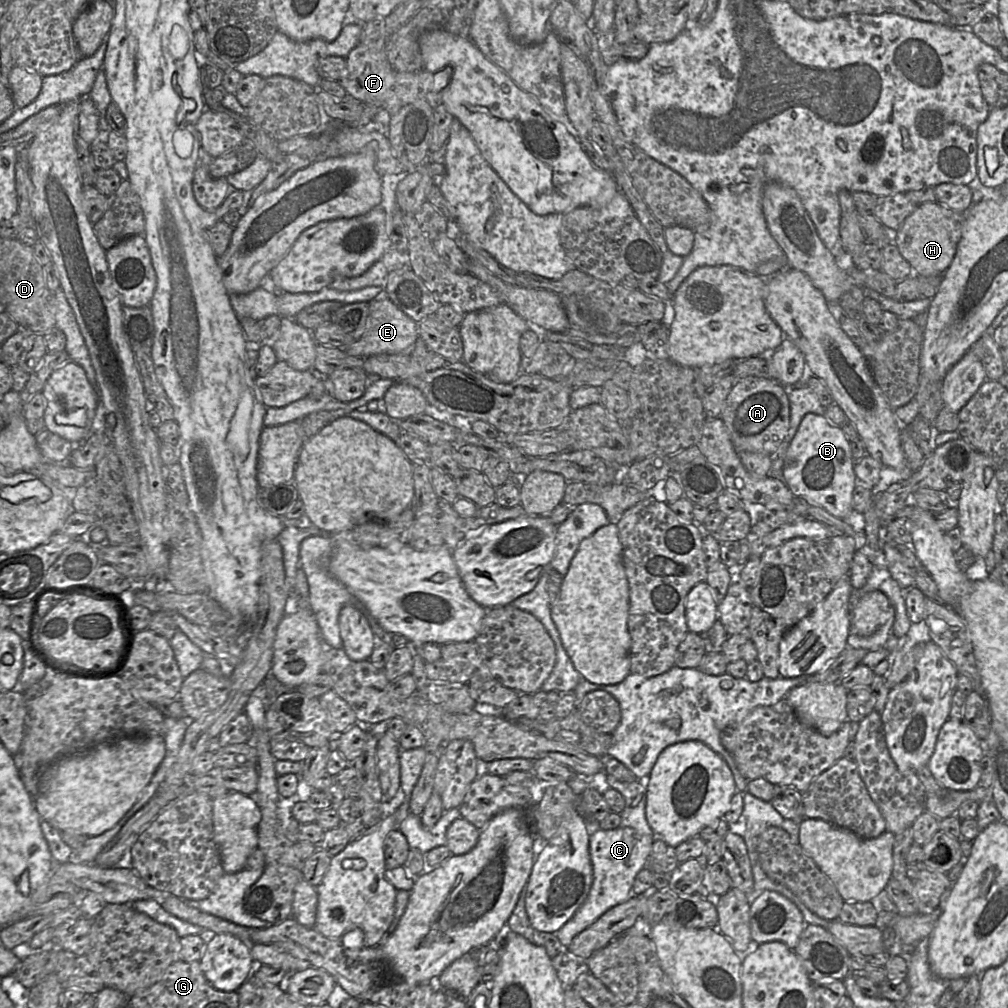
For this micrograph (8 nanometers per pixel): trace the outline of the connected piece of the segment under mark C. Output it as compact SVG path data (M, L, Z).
M604 771L594 775L601 783L606 782L625 798L625 808L620 813L619 827L610 830L598 828L589 837L589 854L593 871L593 882L585 901L575 914L557 931L559 941L567 947L572 939L592 925L612 907L625 903L632 896L632 887L637 873L649 862L655 835L646 819L646 791L648 777L633 782L621 782Z

